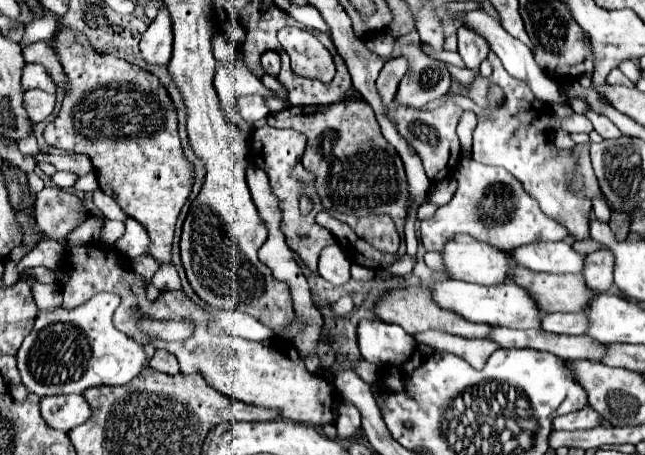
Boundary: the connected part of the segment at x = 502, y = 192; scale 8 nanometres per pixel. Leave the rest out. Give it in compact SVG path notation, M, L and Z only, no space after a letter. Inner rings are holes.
M463 157L457 165L455 179L457 191L453 199L439 207L429 221L421 223L421 243L425 251L441 251L445 243L459 233L467 233L501 249L517 249L535 241L563 241L569 237L569 231L555 219L547 217L509 171Z

